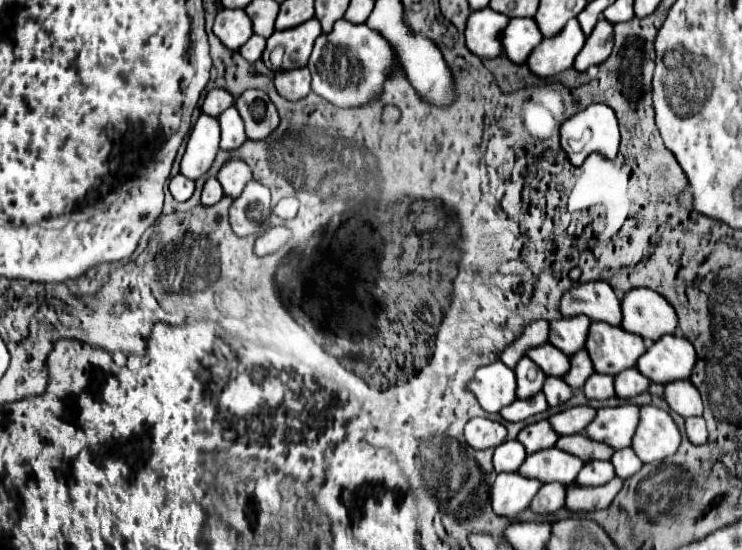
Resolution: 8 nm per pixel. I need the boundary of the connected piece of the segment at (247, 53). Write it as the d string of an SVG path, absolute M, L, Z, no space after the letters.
M252 35L252 37L250 37L250 39L240 47L238 53L240 53L246 61L254 63L254 61L258 61L258 59L262 57L264 47L266 47L266 39L260 37L260 35Z

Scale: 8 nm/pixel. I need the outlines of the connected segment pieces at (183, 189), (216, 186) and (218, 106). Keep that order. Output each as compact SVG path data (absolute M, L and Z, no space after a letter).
M176 175L170 179L170 193L176 201L186 201L194 193L194 181L184 175Z
M208 179L204 183L204 189L202 189L202 205L214 205L222 199L222 187L216 179Z
M212 89L212 91L206 93L202 111L204 111L206 115L218 117L218 115L220 115L222 111L226 111L232 103L234 103L234 97L232 97L226 89Z

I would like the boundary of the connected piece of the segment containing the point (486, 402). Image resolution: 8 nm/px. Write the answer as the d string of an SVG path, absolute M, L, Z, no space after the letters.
M494 361L476 371L470 381L470 391L476 395L480 407L488 413L498 413L516 399L516 377L502 361Z

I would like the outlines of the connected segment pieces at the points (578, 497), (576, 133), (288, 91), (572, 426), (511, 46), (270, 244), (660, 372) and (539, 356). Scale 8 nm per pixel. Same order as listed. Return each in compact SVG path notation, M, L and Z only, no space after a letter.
M614 477L610 483L600 487L580 487L580 485L568 485L566 487L566 509L570 511L596 511L606 509L618 491L622 489L622 479Z
M594 103L594 105L588 105L586 109L582 109L580 113L572 115L570 119L566 119L562 123L562 129L560 129L560 147L562 151L566 153L568 161L574 165L574 167L580 167L584 163L584 159L598 151L602 153L604 157L608 159L614 159L616 153L618 153L618 143L620 143L620 131L618 131L618 121L616 121L616 115L610 107L606 107L604 103Z
M300 67L292 71L276 71L274 85L278 93L288 101L304 99L310 93L310 71L308 67Z
M572 407L552 415L548 421L558 435L574 435L582 433L582 429L594 419L596 409L592 407Z
M510 19L502 33L502 49L504 55L520 65L532 53L536 45L540 45L542 33L532 19Z
M270 227L266 233L262 233L256 243L254 243L254 253L256 255L270 255L278 251L290 237L290 231L286 227Z
M664 335L646 349L636 367L646 379L664 385L676 379L688 379L694 363L696 353L688 339L680 335Z
M550 343L528 349L526 357L530 357L544 371L544 375L562 377L570 369L570 359L564 353L560 353L556 347L552 347Z

